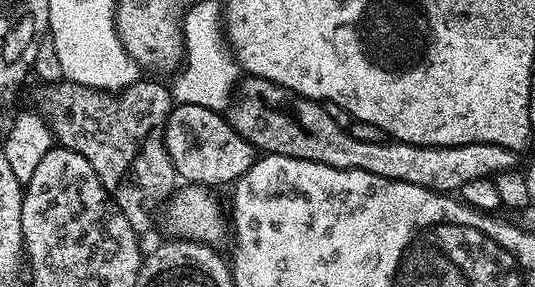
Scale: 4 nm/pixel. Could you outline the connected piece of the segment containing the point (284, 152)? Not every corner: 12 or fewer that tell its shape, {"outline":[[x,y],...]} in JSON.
{"outline":[[260,75],[225,117],[256,152],[440,193],[516,166],[496,143],[357,141]]}

